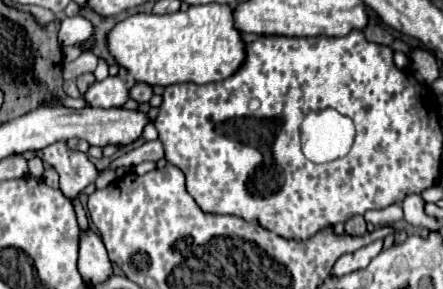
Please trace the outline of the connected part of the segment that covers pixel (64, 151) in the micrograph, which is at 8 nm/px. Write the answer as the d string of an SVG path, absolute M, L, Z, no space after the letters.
M54 142L48 148L42 148L40 152L34 154L56 168L56 172L60 174L60 190L68 198L72 198L80 228L88 230L88 220L84 208L78 202L78 192L82 192L90 182L94 182L102 172L96 170L96 166L90 162L90 158L84 152L70 150L64 142Z

